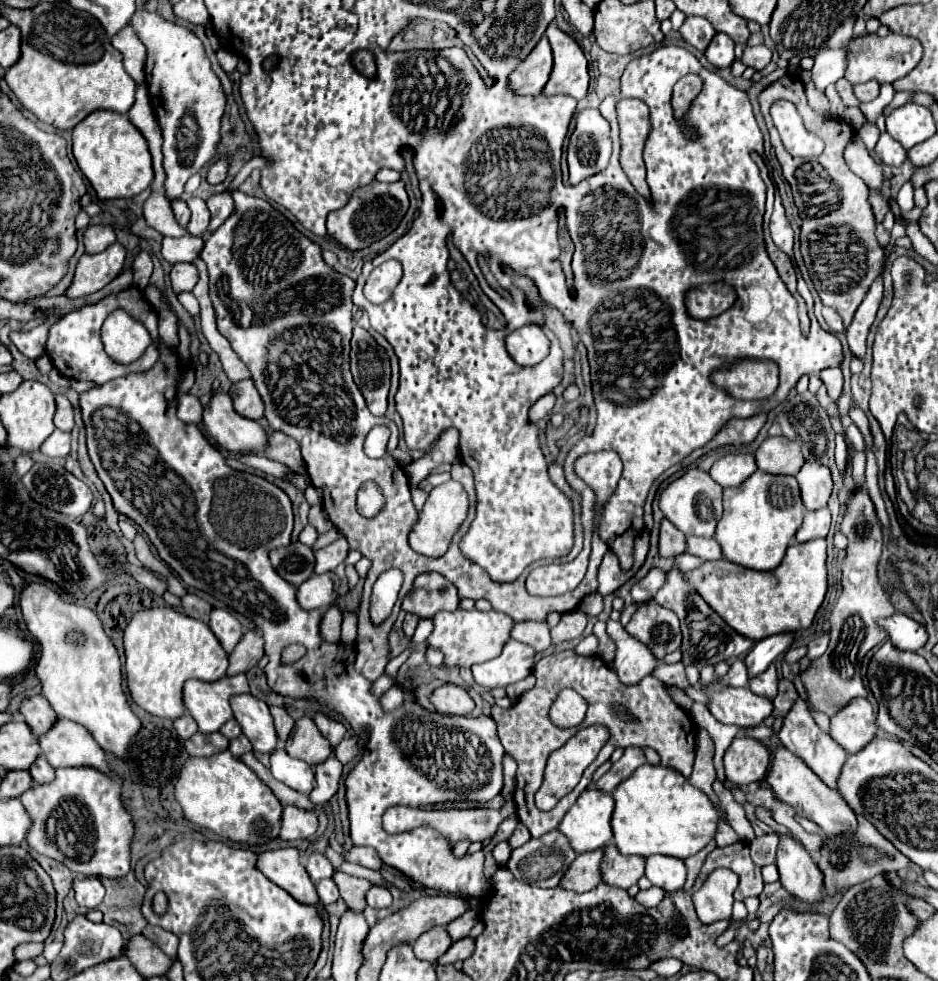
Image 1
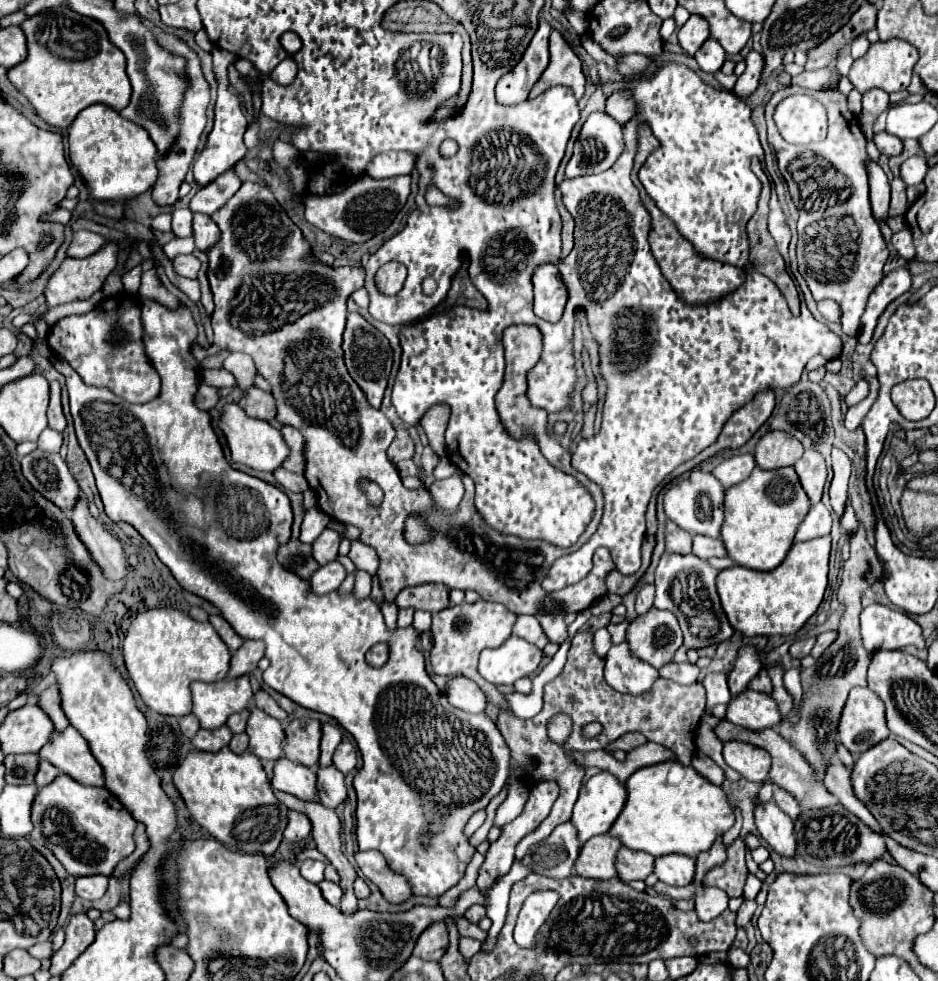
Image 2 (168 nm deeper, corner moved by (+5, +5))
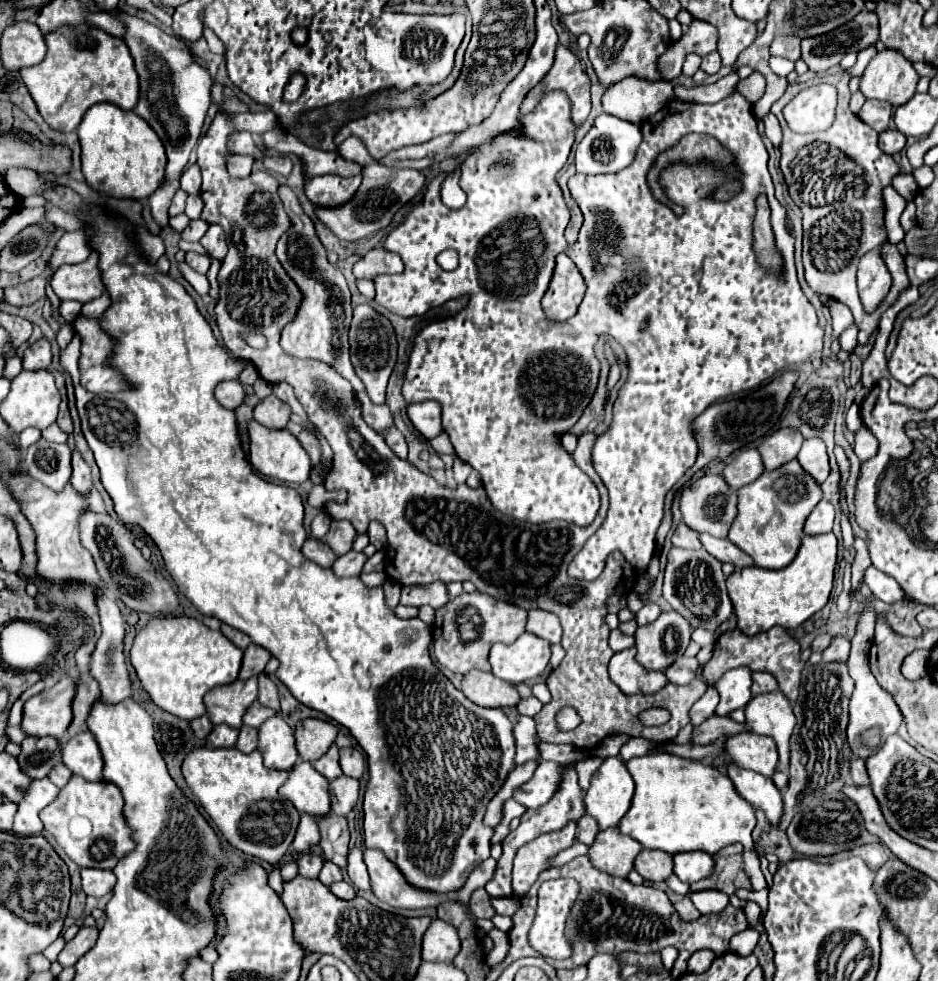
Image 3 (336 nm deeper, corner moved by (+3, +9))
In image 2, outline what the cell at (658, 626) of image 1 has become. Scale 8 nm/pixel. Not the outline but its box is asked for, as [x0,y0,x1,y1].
[626,608,682,668]

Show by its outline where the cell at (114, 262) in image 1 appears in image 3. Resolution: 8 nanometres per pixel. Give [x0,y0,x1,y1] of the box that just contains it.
[50,252,106,304]

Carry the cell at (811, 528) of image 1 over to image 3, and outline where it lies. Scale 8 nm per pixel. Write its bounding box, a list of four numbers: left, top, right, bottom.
[804,500,834,534]

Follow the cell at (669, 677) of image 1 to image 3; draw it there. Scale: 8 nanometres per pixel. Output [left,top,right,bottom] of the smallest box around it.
[664,656,698,684]

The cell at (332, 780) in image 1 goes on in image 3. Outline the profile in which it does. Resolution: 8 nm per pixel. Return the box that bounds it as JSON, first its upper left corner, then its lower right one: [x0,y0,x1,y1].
[330,776,358,816]

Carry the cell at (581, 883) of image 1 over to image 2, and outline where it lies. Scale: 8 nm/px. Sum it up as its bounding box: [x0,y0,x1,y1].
[574,834,622,880]

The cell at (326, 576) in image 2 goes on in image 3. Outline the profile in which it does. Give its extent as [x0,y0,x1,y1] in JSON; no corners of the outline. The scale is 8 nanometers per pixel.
[332,550,366,578]

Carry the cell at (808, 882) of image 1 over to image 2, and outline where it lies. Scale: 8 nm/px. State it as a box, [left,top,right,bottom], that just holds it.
[754,798,796,858]

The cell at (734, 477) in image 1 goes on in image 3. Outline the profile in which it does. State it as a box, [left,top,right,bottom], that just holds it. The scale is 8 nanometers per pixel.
[722,448,764,490]

